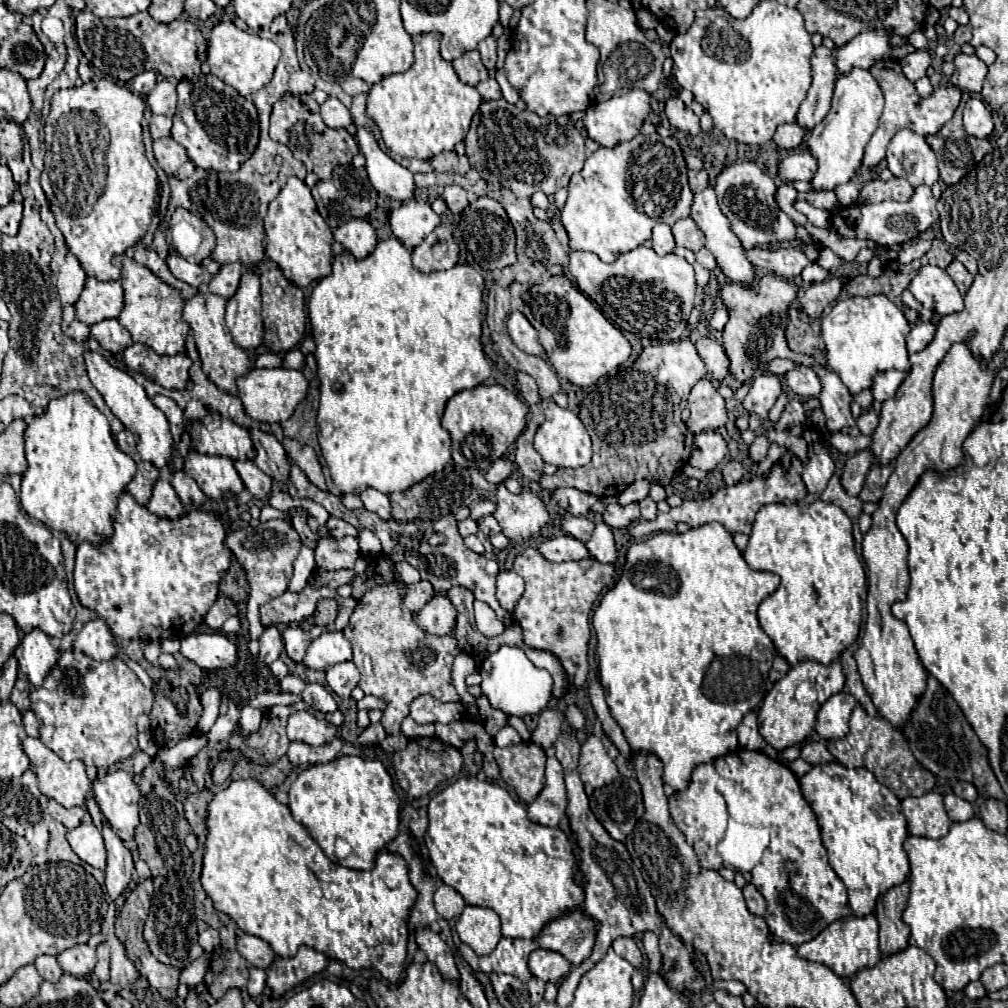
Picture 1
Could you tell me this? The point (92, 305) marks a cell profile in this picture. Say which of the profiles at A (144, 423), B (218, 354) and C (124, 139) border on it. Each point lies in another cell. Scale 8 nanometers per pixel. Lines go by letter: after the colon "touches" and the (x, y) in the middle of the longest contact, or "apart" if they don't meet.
A: apart
B: apart
C: touches (102, 279)

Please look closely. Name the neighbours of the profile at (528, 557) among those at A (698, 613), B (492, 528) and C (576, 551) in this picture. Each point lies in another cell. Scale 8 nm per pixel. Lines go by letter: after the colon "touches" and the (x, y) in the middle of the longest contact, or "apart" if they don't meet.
A: touches (606, 589)
B: apart
C: touches (556, 561)

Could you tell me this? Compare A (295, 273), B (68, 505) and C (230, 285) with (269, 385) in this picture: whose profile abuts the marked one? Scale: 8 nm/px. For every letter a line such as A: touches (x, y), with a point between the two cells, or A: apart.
A: apart
B: apart
C: apart

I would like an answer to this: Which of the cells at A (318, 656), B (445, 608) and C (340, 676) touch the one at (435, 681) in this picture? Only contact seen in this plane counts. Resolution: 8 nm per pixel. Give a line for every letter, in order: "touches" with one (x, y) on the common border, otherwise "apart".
A: touches (350, 642)
B: touches (424, 629)
C: touches (358, 670)

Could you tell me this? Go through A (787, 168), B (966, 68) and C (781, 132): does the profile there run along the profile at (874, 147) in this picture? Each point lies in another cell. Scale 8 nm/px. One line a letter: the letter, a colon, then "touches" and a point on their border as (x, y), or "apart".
A: apart
B: touches (955, 86)
C: apart

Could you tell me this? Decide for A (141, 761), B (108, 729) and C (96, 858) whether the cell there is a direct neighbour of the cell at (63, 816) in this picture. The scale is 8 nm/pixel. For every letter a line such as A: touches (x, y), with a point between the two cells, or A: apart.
A: apart
B: apart
C: touches (75, 827)

